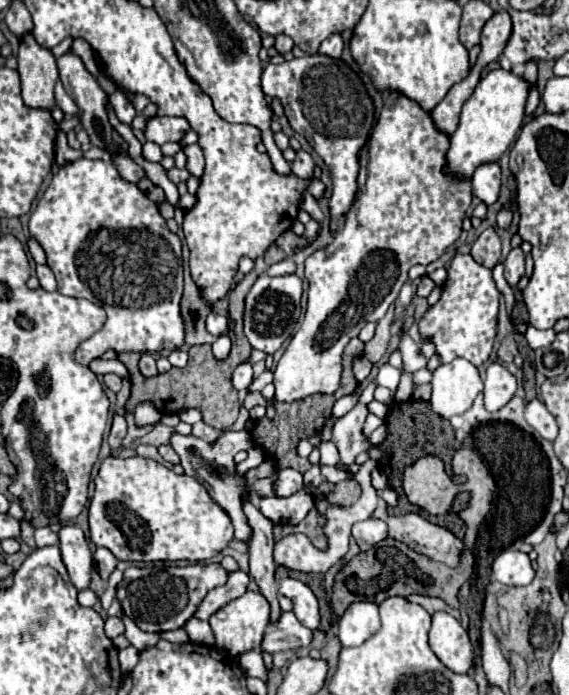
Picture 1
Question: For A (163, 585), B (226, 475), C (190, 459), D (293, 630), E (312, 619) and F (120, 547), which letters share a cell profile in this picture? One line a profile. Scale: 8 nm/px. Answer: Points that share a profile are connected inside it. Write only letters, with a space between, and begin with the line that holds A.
A
B C
D
E
F

